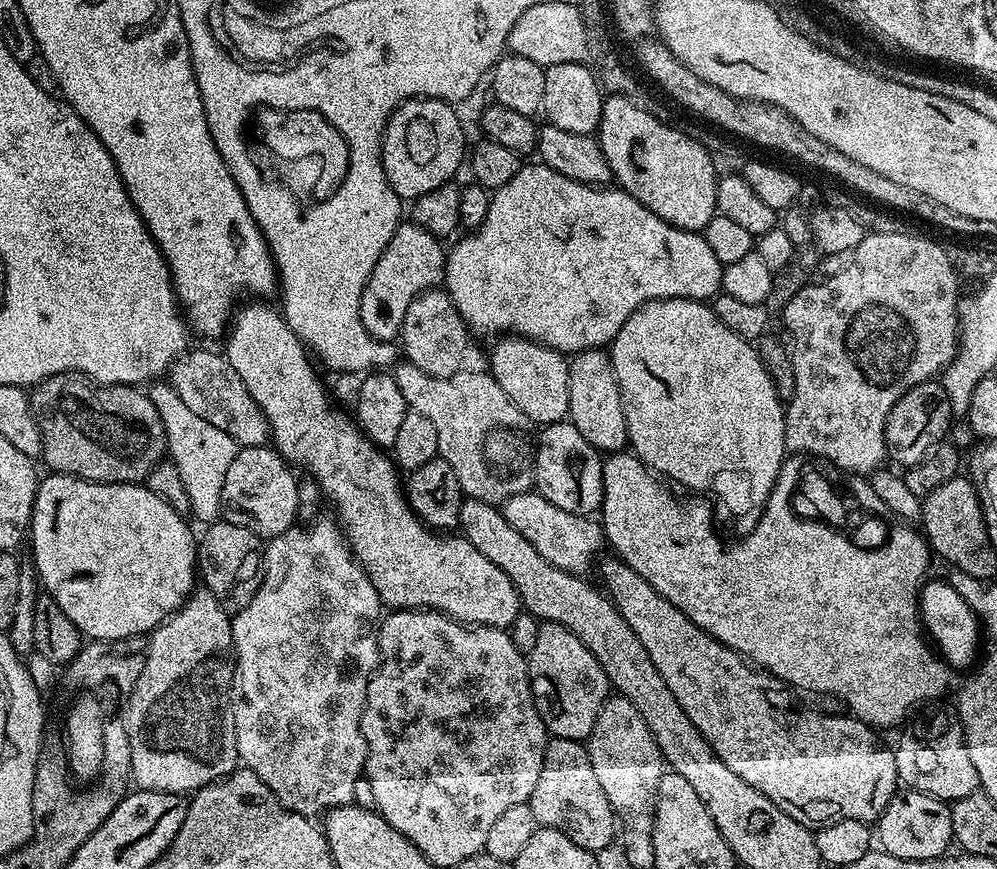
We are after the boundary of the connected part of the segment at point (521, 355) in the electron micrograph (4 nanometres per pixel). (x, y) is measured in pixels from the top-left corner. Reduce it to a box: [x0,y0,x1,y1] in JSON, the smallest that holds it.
[487,334,570,425]

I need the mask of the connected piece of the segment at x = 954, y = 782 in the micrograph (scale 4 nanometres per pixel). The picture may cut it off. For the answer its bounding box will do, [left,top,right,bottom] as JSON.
[894,711,980,802]

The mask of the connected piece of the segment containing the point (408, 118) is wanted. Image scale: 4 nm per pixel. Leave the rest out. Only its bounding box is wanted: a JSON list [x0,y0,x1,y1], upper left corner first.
[380,98,466,202]

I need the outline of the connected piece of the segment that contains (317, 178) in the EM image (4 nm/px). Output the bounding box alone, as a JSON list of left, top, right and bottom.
[259,106,348,202]

